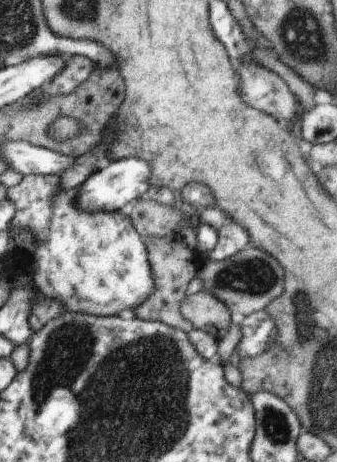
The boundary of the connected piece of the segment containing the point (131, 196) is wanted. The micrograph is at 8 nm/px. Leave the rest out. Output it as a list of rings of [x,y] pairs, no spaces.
[[[122,158],[112,160],[103,169],[94,170],[78,187],[76,187],[73,203],[78,210],[83,212],[103,211],[116,212],[122,205],[136,201],[142,196],[147,196],[149,185],[149,164],[139,158]]]

